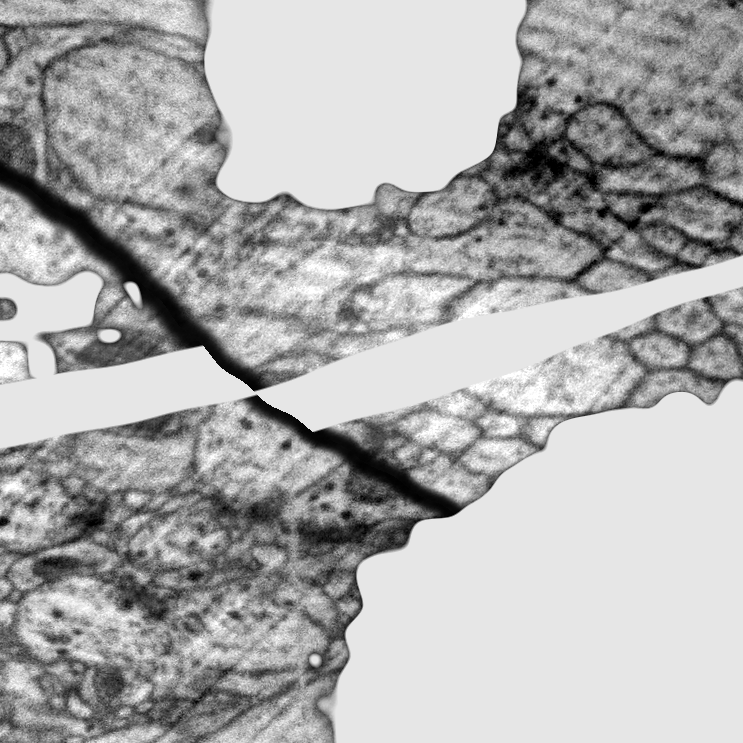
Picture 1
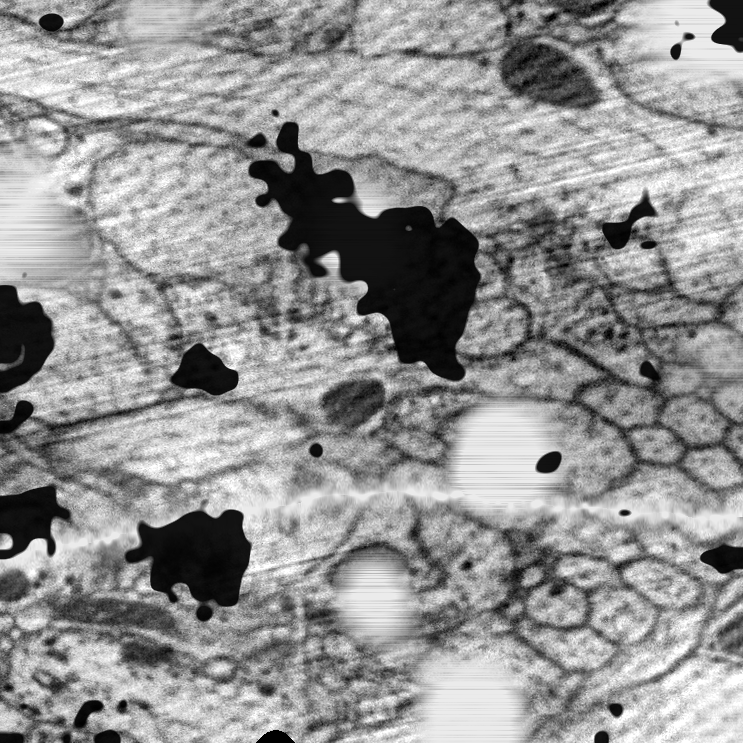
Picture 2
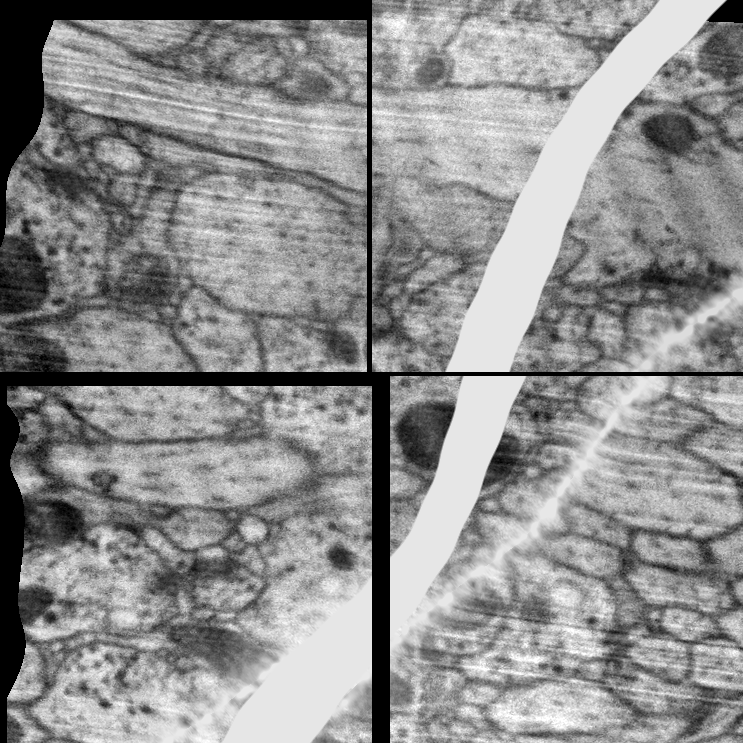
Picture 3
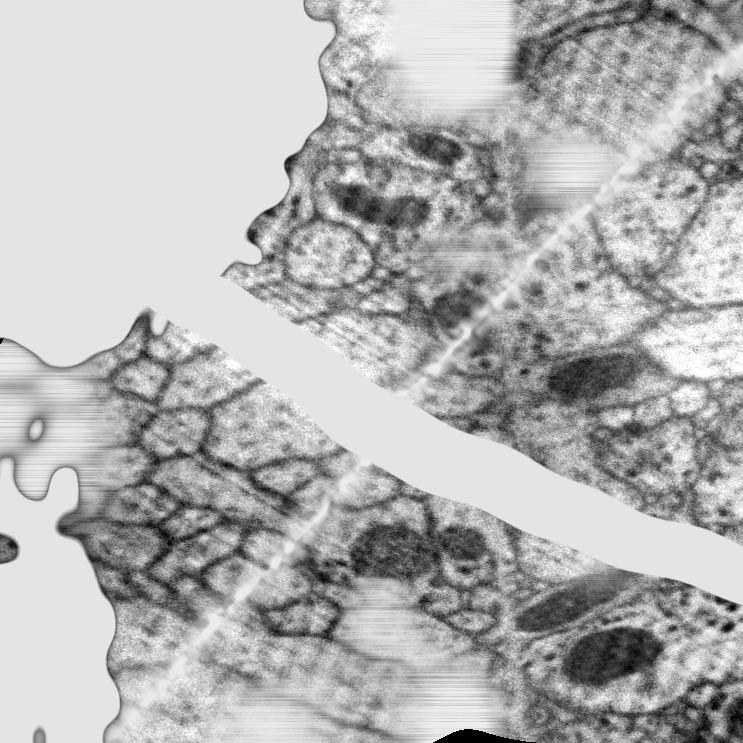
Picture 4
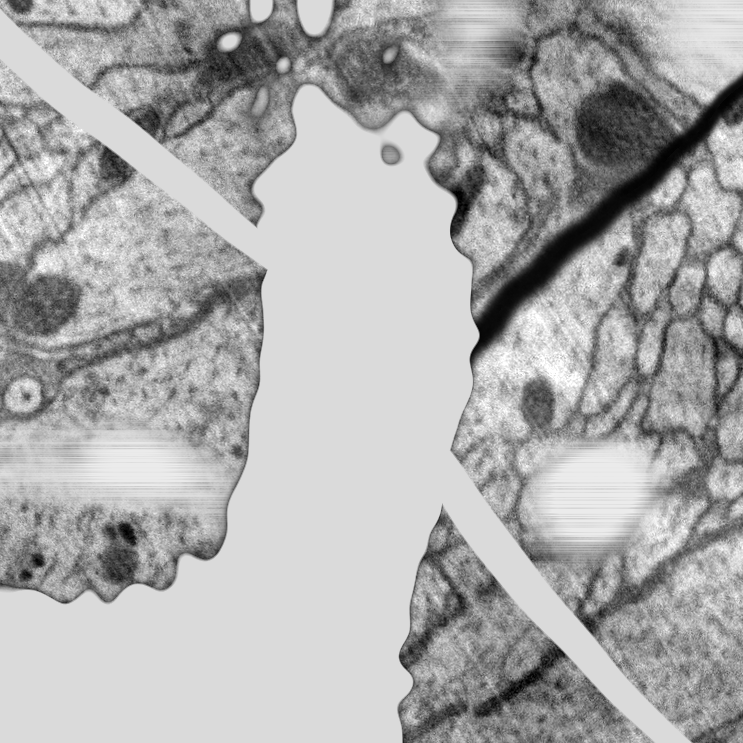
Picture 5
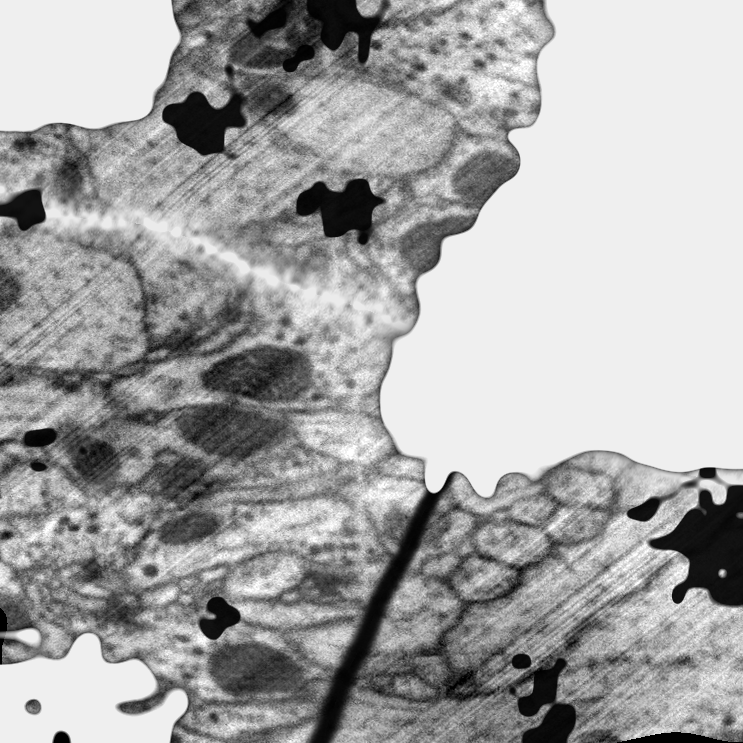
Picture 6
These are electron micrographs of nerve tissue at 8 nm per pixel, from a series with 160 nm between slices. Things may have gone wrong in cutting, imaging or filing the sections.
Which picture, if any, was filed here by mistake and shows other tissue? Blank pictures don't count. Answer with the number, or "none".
5

